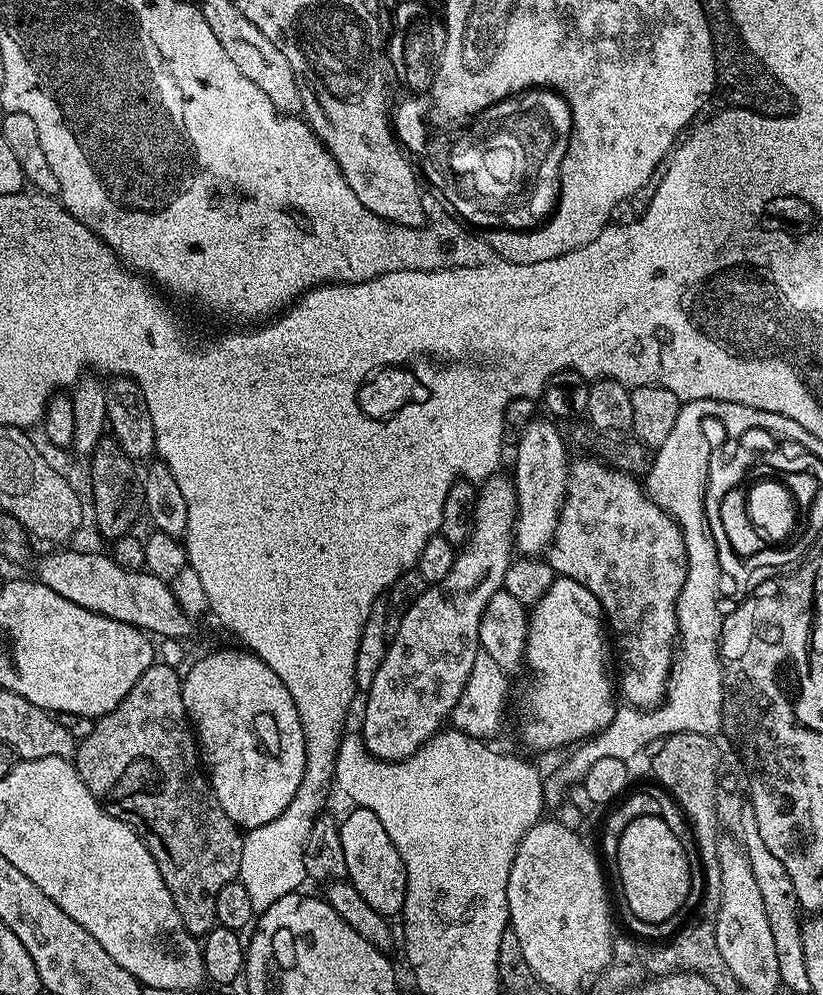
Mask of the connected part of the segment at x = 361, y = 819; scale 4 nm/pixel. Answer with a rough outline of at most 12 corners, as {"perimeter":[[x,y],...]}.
{"perimeter":[[373,811],[339,823],[347,879],[384,916],[403,913],[405,866]]}

